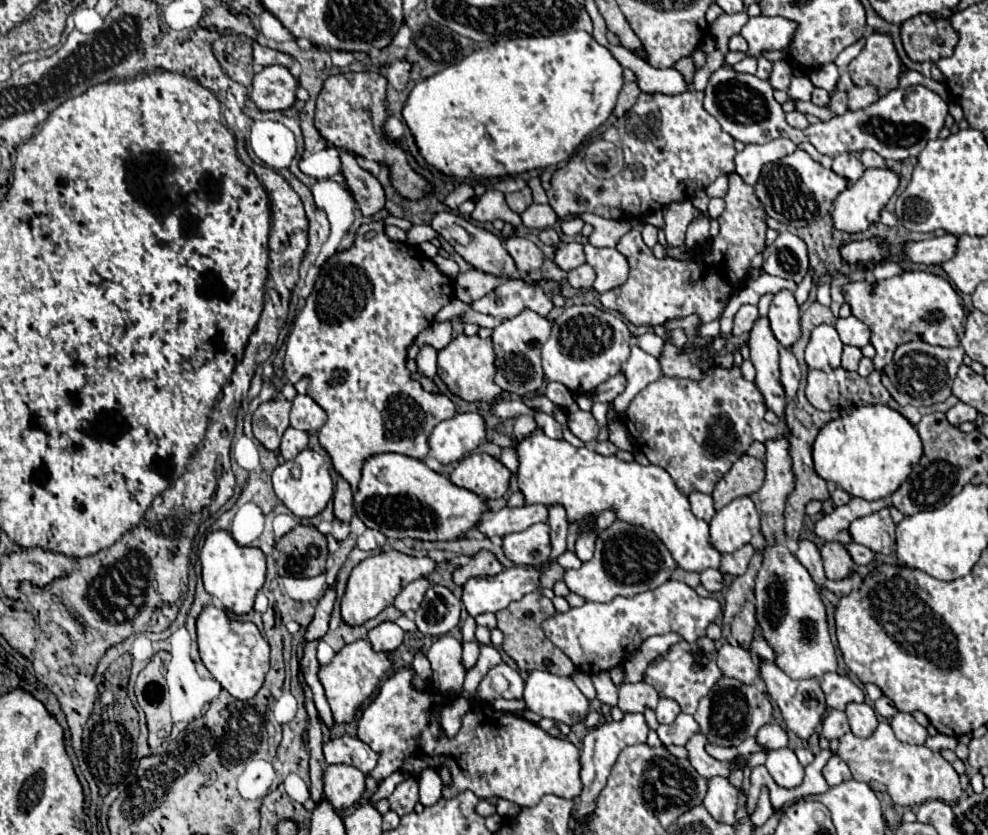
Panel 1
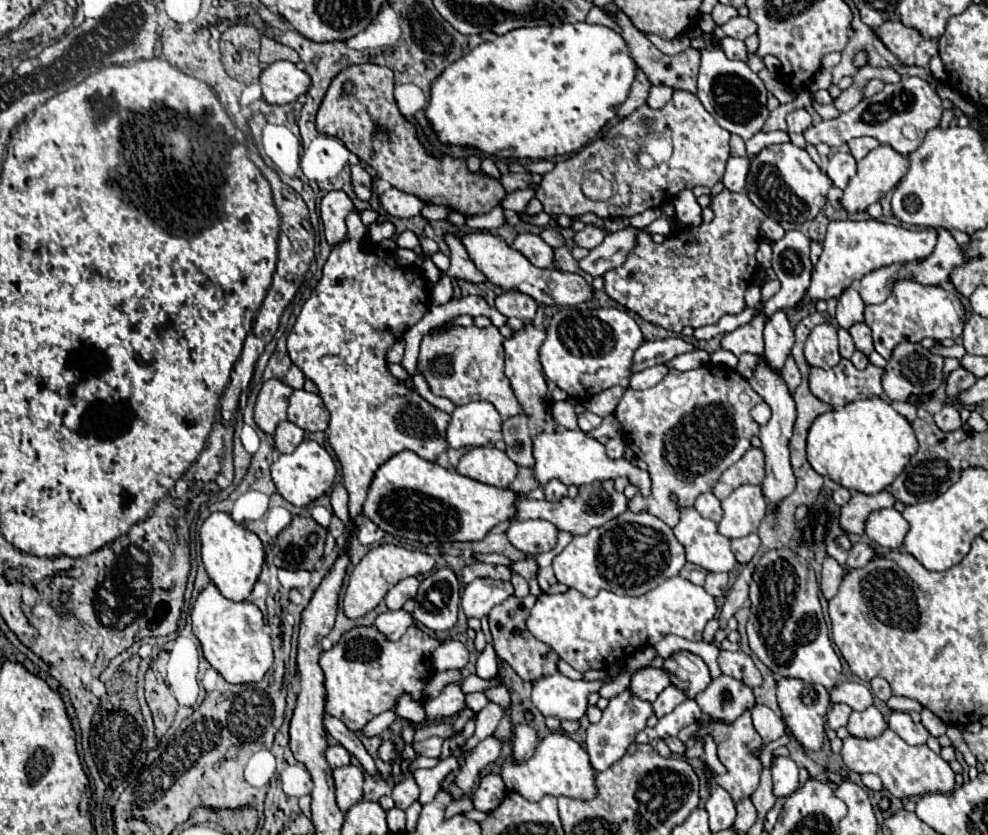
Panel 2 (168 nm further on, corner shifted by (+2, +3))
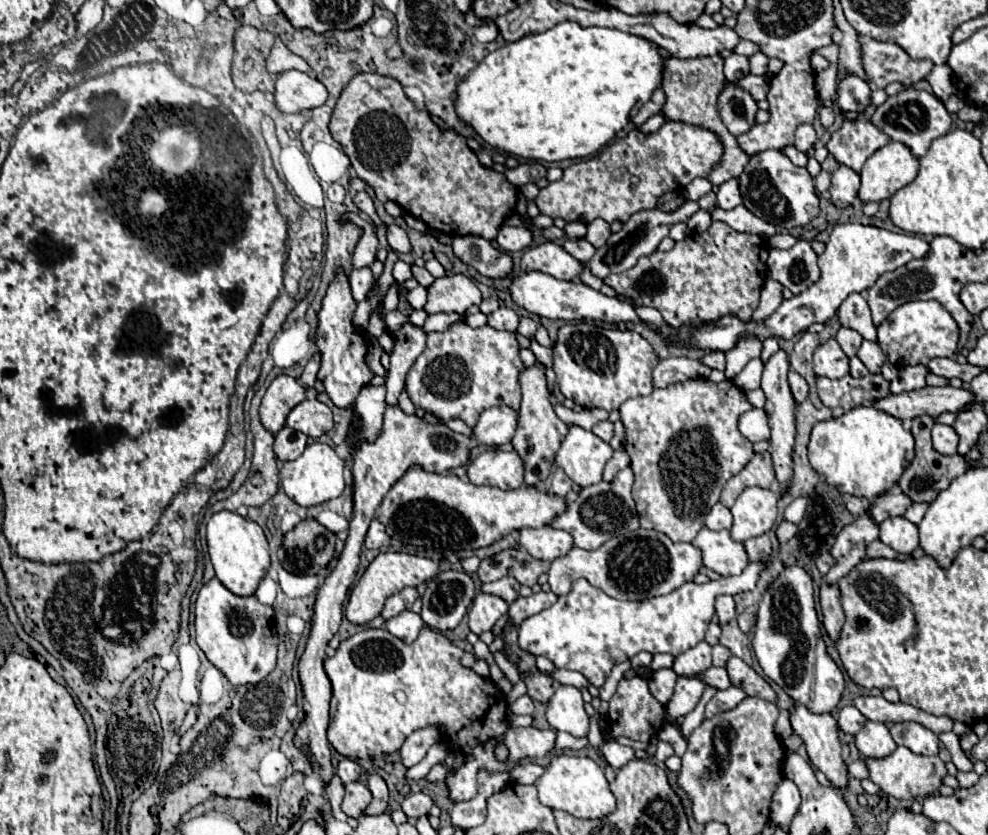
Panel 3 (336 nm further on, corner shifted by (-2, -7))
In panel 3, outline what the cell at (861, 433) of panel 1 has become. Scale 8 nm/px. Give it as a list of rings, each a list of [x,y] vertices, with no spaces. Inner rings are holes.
[[[857,406],[839,418],[815,424],[811,430],[809,462],[823,480],[841,494],[873,500],[879,494],[889,492],[913,456],[915,442],[911,432],[903,428],[901,420],[873,406]]]

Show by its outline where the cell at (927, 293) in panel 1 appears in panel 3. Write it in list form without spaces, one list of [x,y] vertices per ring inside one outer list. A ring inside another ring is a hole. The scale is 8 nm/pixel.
[[[935,300],[927,302],[907,302],[899,306],[887,320],[877,326],[877,336],[879,336],[879,346],[887,356],[887,362],[893,366],[917,366],[917,364],[927,364],[927,360],[937,358],[937,356],[955,356],[957,348],[957,324],[951,318],[951,314]]]

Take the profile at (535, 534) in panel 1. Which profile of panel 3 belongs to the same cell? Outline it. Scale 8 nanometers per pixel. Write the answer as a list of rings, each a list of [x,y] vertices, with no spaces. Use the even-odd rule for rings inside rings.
[[[553,526],[523,528],[519,546],[537,560],[553,562],[555,558],[565,556],[573,548],[573,536],[569,532],[557,530]]]

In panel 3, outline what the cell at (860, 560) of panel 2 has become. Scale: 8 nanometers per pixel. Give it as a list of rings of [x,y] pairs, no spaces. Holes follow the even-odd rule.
[[[875,540],[867,546],[867,558],[897,558],[897,552],[881,540]]]

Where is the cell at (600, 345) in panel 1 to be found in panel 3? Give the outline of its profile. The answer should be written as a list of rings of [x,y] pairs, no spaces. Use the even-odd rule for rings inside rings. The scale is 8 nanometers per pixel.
[[[573,322],[559,328],[559,338],[553,346],[553,366],[557,386],[565,398],[571,398],[581,408],[617,410],[627,398],[639,398],[653,392],[653,368],[659,356],[651,344],[637,332],[621,332],[601,328],[593,322]]]

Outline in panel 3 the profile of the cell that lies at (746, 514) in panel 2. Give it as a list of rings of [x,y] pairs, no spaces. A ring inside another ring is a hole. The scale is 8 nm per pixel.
[[[745,488],[731,508],[731,538],[737,542],[745,542],[753,536],[769,532],[777,520],[777,502],[779,496],[767,488]]]

